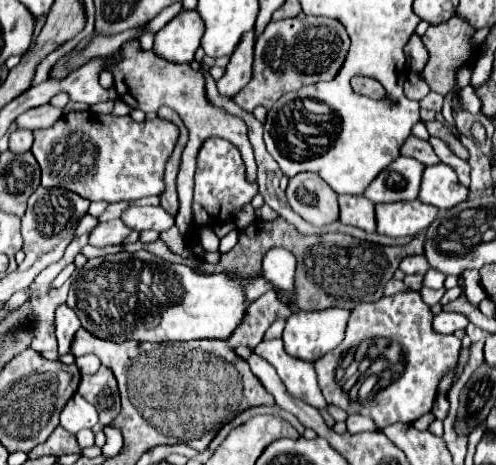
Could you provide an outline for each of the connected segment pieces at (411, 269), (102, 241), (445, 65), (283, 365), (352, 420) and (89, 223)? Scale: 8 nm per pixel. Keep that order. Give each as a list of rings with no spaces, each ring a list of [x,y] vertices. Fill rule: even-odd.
[[[407,256],[401,260],[401,266],[399,266],[405,274],[425,274],[429,270],[429,264],[425,260],[425,256]]]
[[[111,220],[99,224],[91,234],[89,234],[89,244],[95,248],[105,248],[105,246],[115,246],[125,240],[125,236],[131,230],[121,222],[121,220]]]
[[[455,16],[445,24],[429,26],[429,30],[421,36],[421,40],[429,52],[429,60],[427,60],[421,76],[433,92],[447,96],[449,92],[455,90],[457,70],[463,66],[469,66],[471,60],[477,56],[477,48],[473,46],[473,34],[475,34],[475,28],[471,28],[465,20],[459,20],[459,16]]]
[[[261,340],[253,350],[257,356],[265,358],[279,374],[287,392],[313,408],[325,408],[327,402],[317,386],[315,370],[311,362],[289,356],[283,350],[283,340]]]
[[[355,414],[347,416],[345,424],[347,424],[347,430],[351,430],[351,432],[361,432],[361,430],[377,430],[371,418],[365,418],[365,416],[355,416]]]
[[[85,214],[85,216],[83,216],[83,220],[81,220],[81,222],[79,222],[79,226],[77,226],[77,236],[91,232],[97,224],[99,224],[99,218],[95,218],[95,216],[91,216],[91,214]]]

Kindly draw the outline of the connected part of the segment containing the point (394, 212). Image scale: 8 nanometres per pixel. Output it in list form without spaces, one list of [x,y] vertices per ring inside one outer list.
[[[419,200],[413,202],[395,202],[395,204],[379,204],[377,212],[377,232],[391,238],[417,236],[437,218],[439,210],[431,204],[423,204]]]

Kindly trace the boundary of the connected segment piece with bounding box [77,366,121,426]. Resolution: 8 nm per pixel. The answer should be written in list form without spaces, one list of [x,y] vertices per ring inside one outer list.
[[[101,366],[95,374],[85,374],[77,390],[89,404],[99,412],[99,424],[107,426],[119,414],[119,390],[113,372],[107,366]]]

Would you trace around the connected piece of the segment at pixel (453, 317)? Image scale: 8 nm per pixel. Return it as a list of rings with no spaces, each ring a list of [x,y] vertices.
[[[441,312],[433,318],[433,328],[439,334],[453,334],[455,330],[465,330],[467,324],[467,316],[459,312]]]

